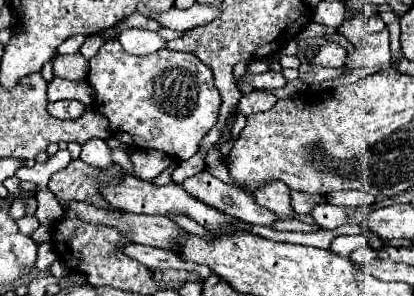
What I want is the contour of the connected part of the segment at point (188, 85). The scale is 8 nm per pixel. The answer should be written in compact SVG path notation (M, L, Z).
M108 40L100 52L90 60L90 86L96 90L94 108L100 110L110 120L112 136L132 148L154 148L162 150L178 160L188 160L198 152L198 142L208 134L208 130L218 120L218 110L222 104L220 92L212 82L212 72L194 54L158 50L146 56L132 56L124 52L118 40Z

